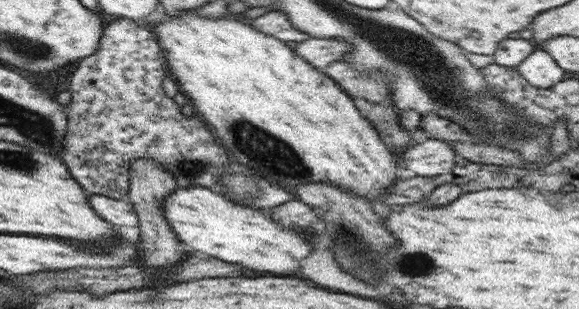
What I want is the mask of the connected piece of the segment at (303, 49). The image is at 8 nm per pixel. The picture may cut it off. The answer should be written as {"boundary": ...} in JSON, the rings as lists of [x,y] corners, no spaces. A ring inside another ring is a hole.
{"boundary":[[[312,37],[304,39],[293,47],[298,56],[302,56],[306,62],[310,62],[320,71],[336,61],[344,60],[344,55],[354,49],[354,46],[350,46],[348,42],[338,40],[338,38]]]}

